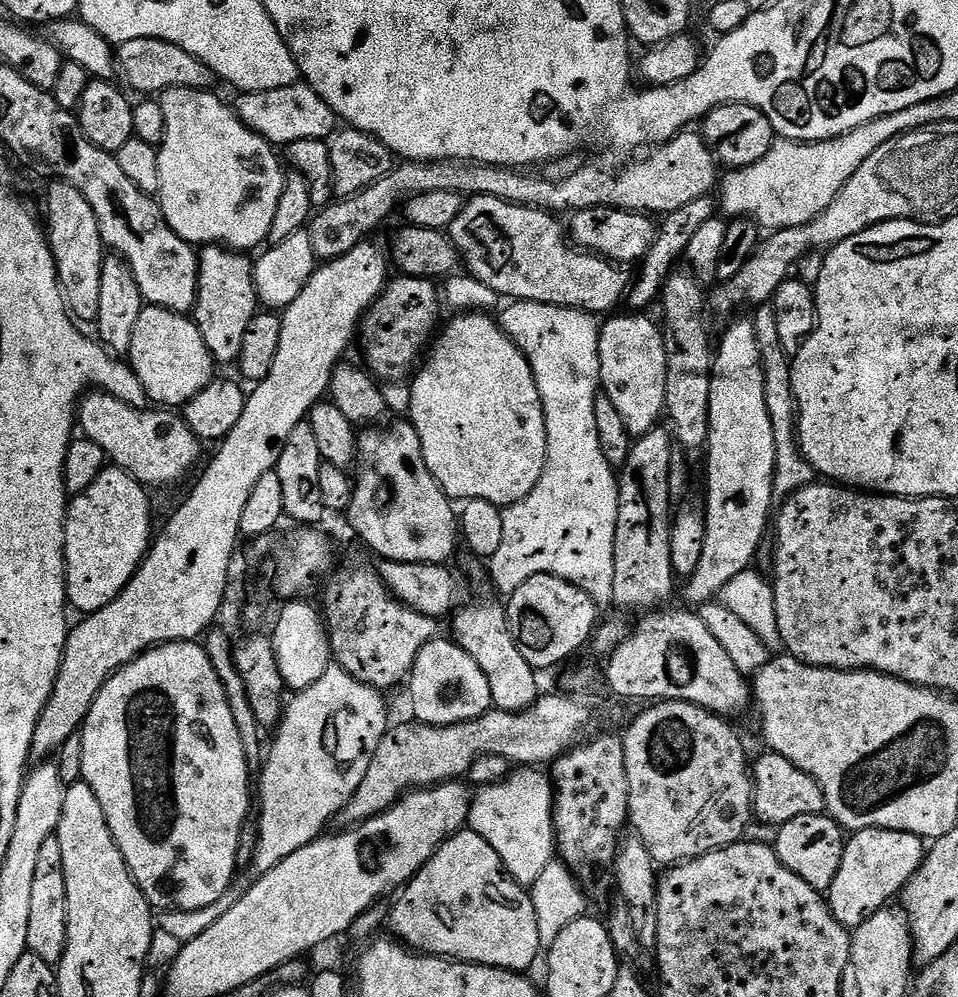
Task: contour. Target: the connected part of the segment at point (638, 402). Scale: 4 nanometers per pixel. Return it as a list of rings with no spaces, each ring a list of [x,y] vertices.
[[[628,314],[632,316],[616,316],[613,320],[603,321],[600,330],[600,341],[598,342],[598,350],[600,351],[600,388],[603,395],[610,398],[610,402],[614,402],[614,410],[618,410],[618,414],[622,417],[622,422],[626,422],[626,430],[628,435],[637,438],[645,436],[649,430],[657,427],[661,423],[661,418],[665,415],[666,404],[666,378],[667,378],[667,350],[664,348],[664,334],[659,323],[656,324],[652,320],[647,320],[644,314]]]

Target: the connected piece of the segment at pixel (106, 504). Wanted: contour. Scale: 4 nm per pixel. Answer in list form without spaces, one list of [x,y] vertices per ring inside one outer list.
[[[115,466],[105,467],[102,474],[98,474],[98,478],[94,480],[94,486],[90,486],[82,494],[71,497],[68,502],[68,513],[66,514],[66,522],[64,523],[64,567],[66,569],[66,600],[73,609],[74,607],[80,611],[80,614],[91,614],[102,610],[106,606],[110,606],[110,602],[114,602],[122,594],[122,590],[132,581],[134,574],[140,569],[140,564],[148,555],[148,550],[152,546],[154,539],[154,528],[152,532],[152,504],[148,501],[150,495],[149,489],[145,485],[140,484],[134,477],[125,472],[122,468]]]

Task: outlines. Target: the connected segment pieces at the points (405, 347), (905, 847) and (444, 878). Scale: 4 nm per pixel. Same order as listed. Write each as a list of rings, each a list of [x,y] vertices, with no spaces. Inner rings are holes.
[[[403,274],[397,277],[397,280],[396,277],[389,279],[384,285],[384,291],[365,312],[358,329],[358,344],[364,347],[363,367],[380,382],[407,381],[413,375],[418,361],[425,355],[430,341],[437,335],[441,323],[441,289],[431,280]]]
[[[867,828],[851,833],[844,845],[842,866],[838,866],[838,874],[834,874],[834,882],[826,893],[828,908],[836,921],[843,928],[855,930],[862,922],[889,907],[920,869],[925,855],[925,841],[909,832]]]
[[[461,830],[444,841],[396,898],[396,905],[393,903],[390,908],[390,928],[392,924],[397,932],[395,935],[417,953],[491,968],[528,970],[524,968],[530,967],[536,955],[542,952],[538,938],[538,914],[529,889],[502,871],[499,854],[486,842],[486,838],[474,831]]]

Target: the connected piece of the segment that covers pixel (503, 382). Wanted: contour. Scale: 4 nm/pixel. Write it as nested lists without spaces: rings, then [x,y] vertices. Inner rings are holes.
[[[469,311],[443,325],[431,345],[430,355],[423,361],[424,369],[422,364],[411,381],[410,422],[416,427],[430,474],[449,498],[456,502],[485,500],[507,506],[527,498],[542,478],[546,462],[546,422],[542,398],[528,360],[490,317],[483,311]]]

